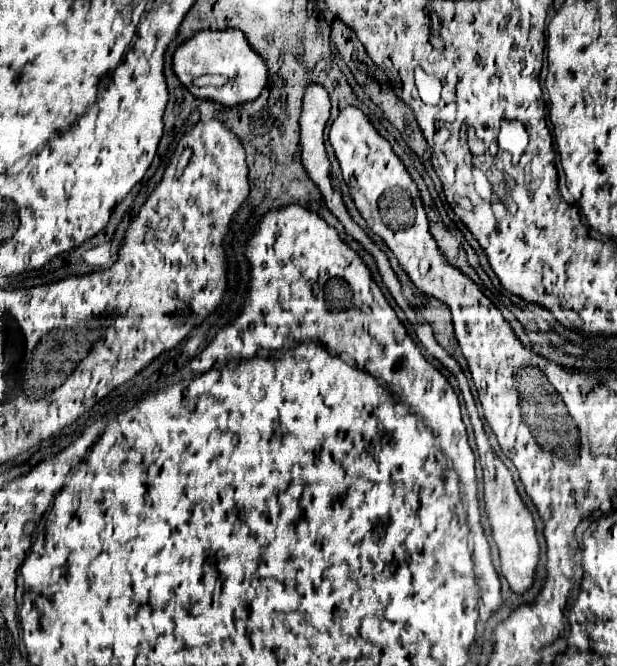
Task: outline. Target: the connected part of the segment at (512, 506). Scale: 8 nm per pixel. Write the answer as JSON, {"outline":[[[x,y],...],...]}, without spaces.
{"outline":[[[400,288],[392,290],[392,296],[396,298],[396,302],[400,304],[402,310],[406,310],[408,314],[408,320],[410,324],[414,326],[416,334],[418,334],[418,340],[422,342],[422,346],[434,356],[438,358],[458,380],[458,386],[460,386],[460,392],[464,396],[464,404],[466,404],[466,410],[470,414],[470,422],[472,422],[472,428],[474,428],[474,436],[476,436],[476,448],[478,448],[478,456],[480,456],[480,466],[482,466],[482,472],[484,472],[484,514],[488,518],[488,524],[492,528],[492,540],[500,552],[500,570],[502,570],[502,576],[508,580],[510,588],[518,594],[526,592],[530,586],[532,586],[532,580],[534,580],[534,570],[536,570],[536,564],[538,564],[538,540],[536,540],[536,528],[534,528],[534,520],[532,520],[532,514],[528,512],[528,508],[524,506],[524,502],[520,500],[520,494],[514,486],[514,480],[512,480],[512,474],[510,470],[504,466],[504,462],[492,452],[490,444],[488,444],[488,438],[486,438],[486,432],[482,428],[482,422],[480,422],[480,416],[478,416],[478,410],[476,410],[476,404],[474,404],[474,398],[472,398],[472,392],[470,392],[470,386],[468,386],[468,378],[464,374],[464,370],[460,368],[460,364],[442,348],[438,346],[438,342],[434,340],[432,336],[432,328],[428,322],[418,322],[416,318],[416,312],[414,308],[410,308],[402,298],[400,298]]]}

